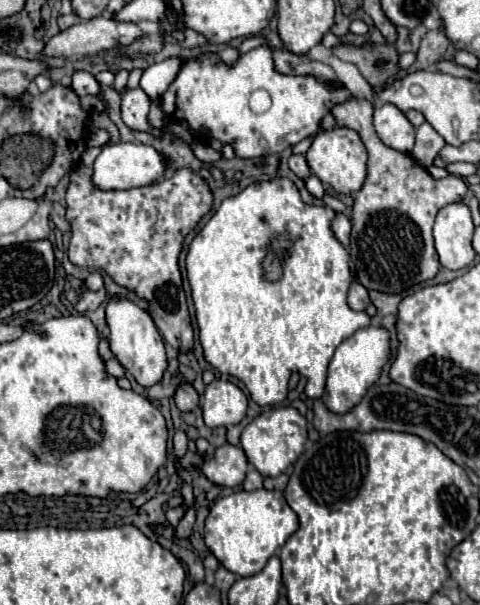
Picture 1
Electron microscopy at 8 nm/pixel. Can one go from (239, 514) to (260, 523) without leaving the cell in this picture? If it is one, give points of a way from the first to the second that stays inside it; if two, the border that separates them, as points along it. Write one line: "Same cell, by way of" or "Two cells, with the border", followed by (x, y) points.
Same cell, by way of (249, 517)

